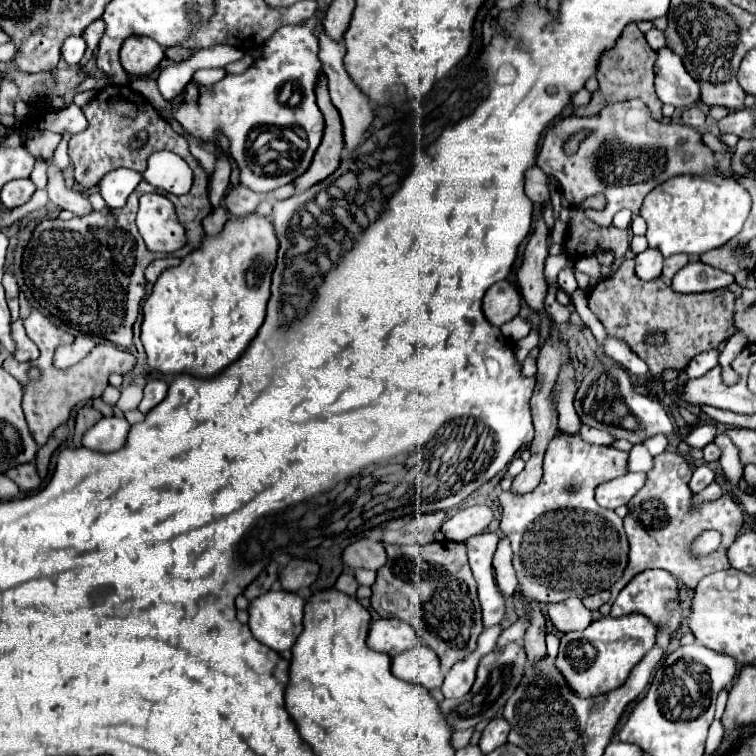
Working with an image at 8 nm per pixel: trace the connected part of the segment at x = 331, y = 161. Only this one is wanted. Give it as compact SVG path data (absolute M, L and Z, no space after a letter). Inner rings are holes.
M322 72L318 76L318 84L316 84L316 100L318 100L318 108L326 120L324 138L322 138L320 148L316 150L316 156L312 160L312 168L308 168L308 172L304 172L304 176L300 176L300 180L294 180L296 192L308 190L310 186L318 184L320 180L324 180L326 176L336 172L336 168L342 160L342 148L344 148L344 144L342 144L342 120L340 120L338 110L330 102L328 78L324 78Z

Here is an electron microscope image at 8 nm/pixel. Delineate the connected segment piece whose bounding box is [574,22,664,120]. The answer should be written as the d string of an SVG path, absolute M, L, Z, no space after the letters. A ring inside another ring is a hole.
M634 22L628 24L624 28L624 32L620 34L620 40L614 44L614 48L604 52L598 60L598 68L596 68L598 90L592 92L592 100L588 104L574 106L574 114L592 116L592 114L598 114L608 104L638 98L650 108L654 120L662 120L664 118L662 102L658 100L656 90L654 90L654 62L656 62L656 52L648 46L648 42L644 40L644 34L638 30L638 26Z

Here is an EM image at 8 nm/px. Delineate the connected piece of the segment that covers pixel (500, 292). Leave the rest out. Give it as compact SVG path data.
M502 280L488 288L482 302L484 316L492 322L492 326L502 326L512 320L520 312L520 294L512 282Z

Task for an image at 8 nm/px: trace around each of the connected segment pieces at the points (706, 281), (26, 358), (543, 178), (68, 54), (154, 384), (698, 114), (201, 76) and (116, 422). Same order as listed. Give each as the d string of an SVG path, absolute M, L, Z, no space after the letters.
M692 260L672 278L672 288L680 294L720 290L720 288L728 288L730 284L734 284L732 274L702 264L700 260Z
M16 320L14 326L12 326L12 332L14 332L14 340L18 344L18 352L16 352L16 360L18 362L34 362L38 358L38 348L36 344L26 336L26 330L22 326L22 320Z
M532 166L526 174L526 182L524 182L524 192L530 196L530 200L534 204L544 204L548 200L548 176L538 168Z
M72 36L72 38L64 40L64 46L62 46L62 58L66 60L66 64L70 64L70 66L80 64L84 52L86 52L86 42L84 42L82 36Z
M150 380L144 388L144 398L138 406L140 412L150 412L156 404L160 404L164 398L166 398L166 392L168 392L168 384L164 380Z
M690 106L682 112L682 124L692 126L692 128L700 128L706 122L706 112L700 106Z
M198 70L198 72L194 74L194 80L196 80L196 82L200 80L200 84L210 86L210 84L216 84L218 80L222 80L224 76L226 76L224 70Z
M122 416L102 418L82 436L82 446L96 452L114 452L124 446L128 430L130 424Z

